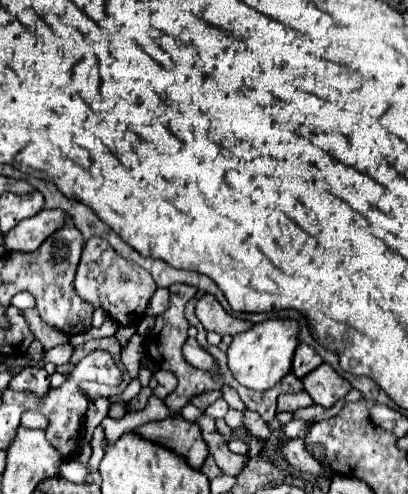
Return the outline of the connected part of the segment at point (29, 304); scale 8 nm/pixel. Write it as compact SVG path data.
M27 291L19 292L12 298L12 305L24 311L36 306L35 298Z

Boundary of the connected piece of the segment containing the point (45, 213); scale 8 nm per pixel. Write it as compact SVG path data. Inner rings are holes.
M42 210L34 218L22 220L8 234L2 234L2 246L6 252L34 252L64 220L66 214L62 210Z

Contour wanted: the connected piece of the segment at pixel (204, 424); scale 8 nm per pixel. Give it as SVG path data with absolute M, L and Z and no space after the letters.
M202 412L198 418L196 418L196 424L200 426L202 430L202 438L206 440L208 448L210 448L210 454L214 456L218 468L224 472L224 474L230 474L230 476L238 476L238 472L244 468L244 464L248 462L248 456L244 454L232 454L228 450L228 446L222 442L222 436L216 432L214 428L214 418L208 416L206 412Z

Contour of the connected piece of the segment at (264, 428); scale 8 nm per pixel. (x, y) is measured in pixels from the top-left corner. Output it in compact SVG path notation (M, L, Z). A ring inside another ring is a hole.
M244 410L242 428L244 428L248 434L252 434L252 436L258 436L258 438L270 438L270 428L268 428L268 424L266 424L256 412Z

